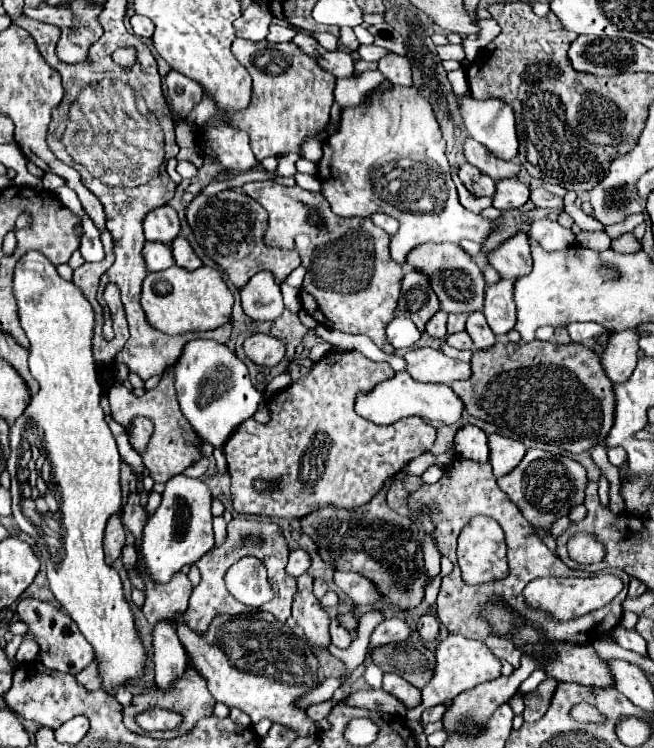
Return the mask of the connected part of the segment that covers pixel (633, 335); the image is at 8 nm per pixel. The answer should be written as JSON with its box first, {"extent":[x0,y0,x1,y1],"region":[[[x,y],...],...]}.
{"extent":[602,329,638,383],"region":[[[634,329],[610,335],[610,349],[606,349],[602,355],[602,369],[612,383],[624,383],[630,379],[638,359],[636,341],[638,333]]]}

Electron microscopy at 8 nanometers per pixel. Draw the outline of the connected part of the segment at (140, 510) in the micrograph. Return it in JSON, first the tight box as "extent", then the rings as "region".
{"extent":[120,493,148,549],"region":[[[130,493],[130,495],[128,495],[128,501],[126,501],[126,505],[122,507],[122,511],[120,511],[120,519],[122,519],[124,527],[134,535],[134,539],[136,539],[134,545],[136,545],[136,549],[138,549],[138,543],[140,543],[142,531],[144,531],[144,525],[146,525],[146,521],[148,521],[148,513],[146,513],[144,507],[140,505],[138,493]]]}

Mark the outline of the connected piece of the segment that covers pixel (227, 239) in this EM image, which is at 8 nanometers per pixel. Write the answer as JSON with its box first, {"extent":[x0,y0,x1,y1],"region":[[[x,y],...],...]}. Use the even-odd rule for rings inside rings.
{"extent":[186,189,300,289],"region":[[[228,189],[228,191],[218,193],[216,197],[196,195],[194,201],[186,209],[186,219],[188,219],[188,225],[194,231],[196,241],[204,249],[204,253],[218,267],[224,269],[224,273],[228,275],[228,279],[238,289],[244,287],[248,283],[248,279],[254,273],[262,271],[262,269],[272,271],[274,279],[278,283],[282,283],[284,277],[300,265],[300,255],[296,251],[280,249],[280,247],[270,247],[270,245],[266,245],[266,249],[264,249],[264,235],[262,233],[264,233],[268,215],[266,215],[266,211],[254,199],[250,199],[248,195],[244,195],[240,191]],[[256,227],[258,227],[258,235],[254,235]],[[260,243],[262,243],[262,247],[260,247]]]}

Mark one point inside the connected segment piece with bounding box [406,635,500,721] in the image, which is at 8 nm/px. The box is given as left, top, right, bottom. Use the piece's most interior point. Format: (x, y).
(461, 663)

